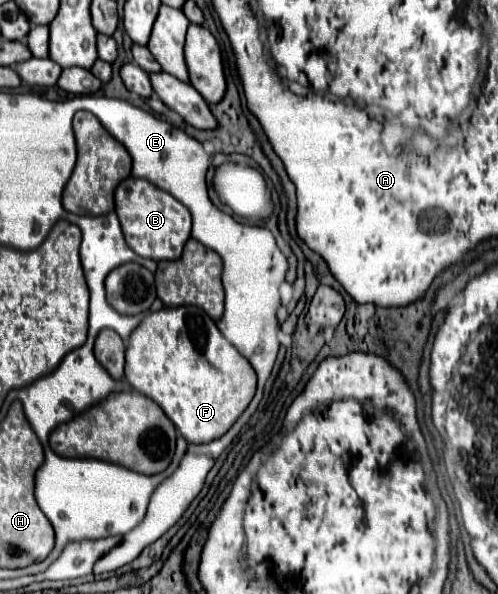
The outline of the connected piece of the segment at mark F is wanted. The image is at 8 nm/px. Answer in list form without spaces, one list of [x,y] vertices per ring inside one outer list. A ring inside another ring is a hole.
[[[197,306],[161,308],[141,320],[131,332],[125,350],[125,380],[137,392],[155,400],[189,444],[207,444],[223,436],[249,406],[257,388],[257,376],[249,360],[245,360],[237,348],[223,338],[215,322]]]

